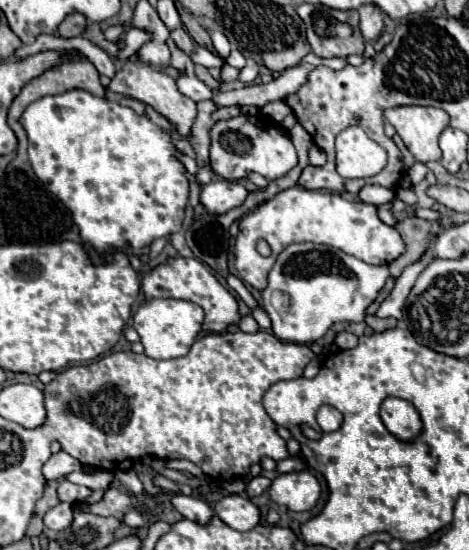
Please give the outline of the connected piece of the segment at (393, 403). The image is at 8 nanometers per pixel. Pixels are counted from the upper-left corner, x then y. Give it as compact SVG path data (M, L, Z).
M388 397L382 403L380 417L382 417L384 425L388 427L388 431L402 441L410 441L422 429L422 421L418 417L418 411L414 409L412 403L404 401L404 399Z

